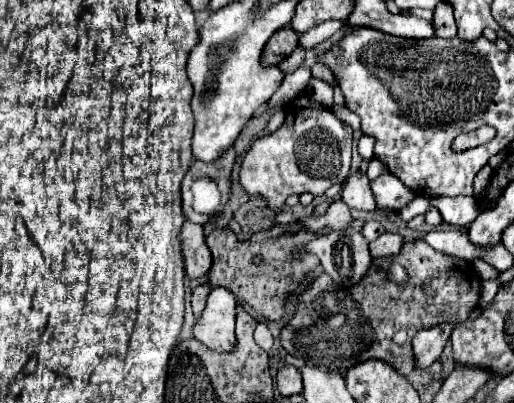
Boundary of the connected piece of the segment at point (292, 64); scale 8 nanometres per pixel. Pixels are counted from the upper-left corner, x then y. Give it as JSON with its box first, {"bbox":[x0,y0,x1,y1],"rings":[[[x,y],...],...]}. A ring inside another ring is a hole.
{"bbox":[280,48,304,74],"rings":[[[298,48],[292,56],[288,56],[288,60],[284,60],[284,64],[280,64],[280,70],[284,74],[290,74],[290,72],[294,72],[302,64],[302,60],[304,60],[304,50]]]}

